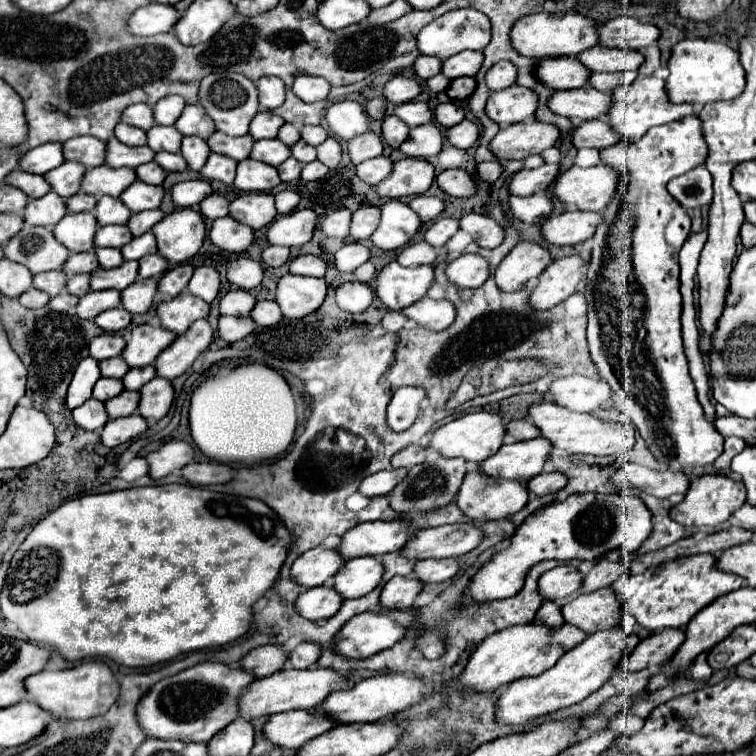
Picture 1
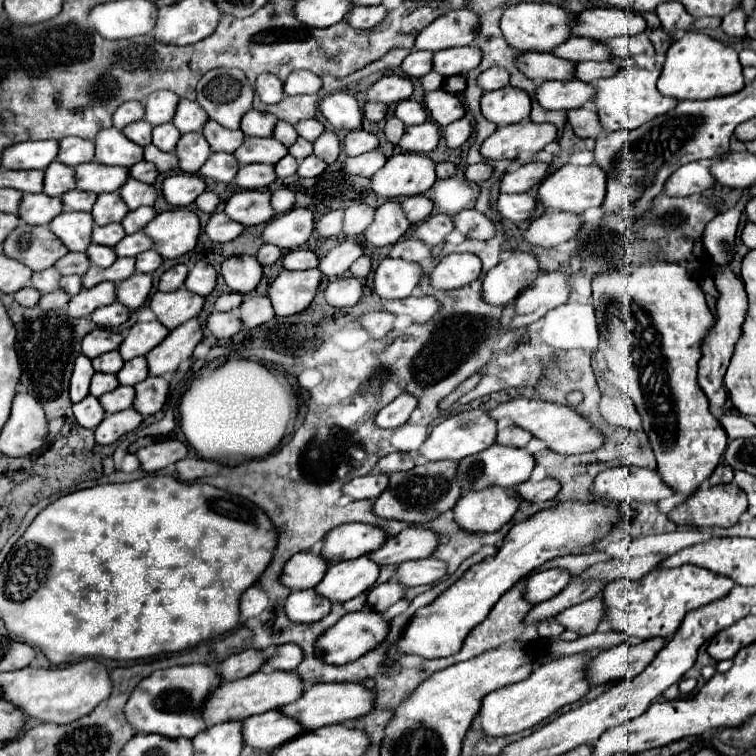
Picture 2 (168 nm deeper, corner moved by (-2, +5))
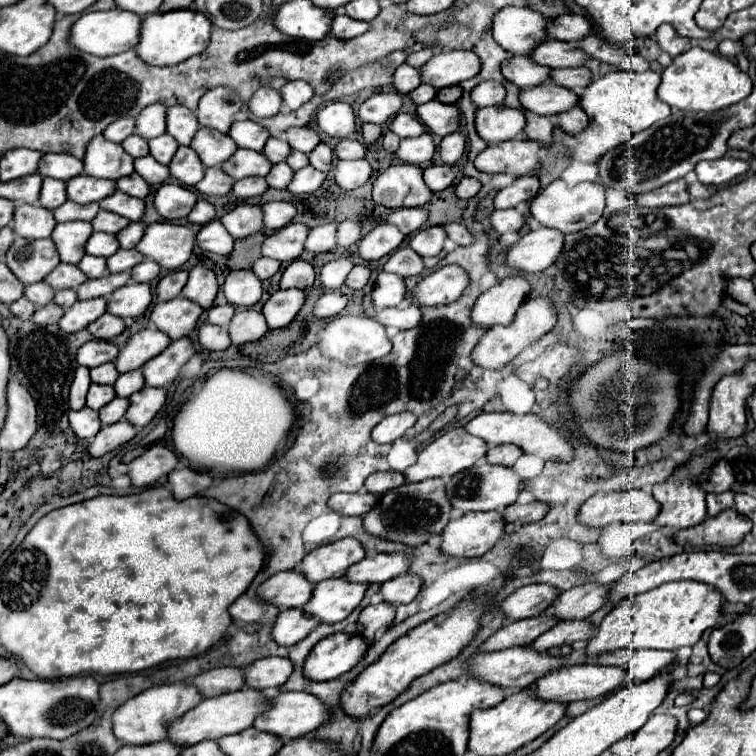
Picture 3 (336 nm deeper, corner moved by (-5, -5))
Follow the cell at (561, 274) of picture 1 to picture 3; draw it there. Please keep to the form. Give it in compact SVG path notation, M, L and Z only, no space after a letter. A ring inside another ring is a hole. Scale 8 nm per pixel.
M544 297L544 299L530 299L530 301L526 301L518 309L518 313L516 313L516 317L514 317L514 321L510 325L496 325L496 327L488 329L482 335L480 343L472 351L472 361L476 365L484 367L484 369L494 369L494 371L502 369L504 365L514 361L528 345L532 345L542 335L546 335L554 325L556 325L556 311L554 311L550 299L548 297Z

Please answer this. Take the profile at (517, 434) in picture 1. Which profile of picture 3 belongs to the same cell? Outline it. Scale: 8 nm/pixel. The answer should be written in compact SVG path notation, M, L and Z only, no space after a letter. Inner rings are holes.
M498 445L486 453L486 461L492 465L512 467L520 455L522 455L522 451L516 445Z

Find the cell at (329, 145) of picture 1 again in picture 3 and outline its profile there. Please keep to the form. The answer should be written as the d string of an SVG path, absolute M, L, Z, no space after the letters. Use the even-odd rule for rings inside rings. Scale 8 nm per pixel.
M320 143L318 147L314 147L314 149L310 151L310 165L312 165L314 169L318 169L318 171L328 173L330 167L332 167L332 149L330 149L330 145Z

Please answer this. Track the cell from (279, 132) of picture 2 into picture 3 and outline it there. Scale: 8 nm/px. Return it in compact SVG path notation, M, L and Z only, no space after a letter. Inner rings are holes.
M270 137L262 149L264 157L268 157L272 163L280 163L288 157L290 153L290 145L284 141L284 139L276 139L276 137Z

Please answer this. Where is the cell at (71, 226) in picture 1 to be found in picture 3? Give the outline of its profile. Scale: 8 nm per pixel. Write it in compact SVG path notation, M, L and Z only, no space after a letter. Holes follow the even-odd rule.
M86 221L58 223L52 231L52 241L56 243L58 257L64 263L76 265L84 255L84 245L92 235L92 225Z

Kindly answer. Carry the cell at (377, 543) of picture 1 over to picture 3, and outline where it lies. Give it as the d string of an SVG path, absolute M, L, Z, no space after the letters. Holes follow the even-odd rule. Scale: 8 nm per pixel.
M340 539L328 545L320 545L310 551L300 565L300 571L310 583L320 583L324 579L344 575L350 565L364 559L364 547L352 539Z

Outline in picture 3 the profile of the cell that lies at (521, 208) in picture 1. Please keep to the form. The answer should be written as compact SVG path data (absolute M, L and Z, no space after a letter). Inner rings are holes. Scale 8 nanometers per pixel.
M504 209L504 211L492 211L490 213L490 225L494 227L494 231L508 233L508 231L520 231L520 227L524 225L524 215L516 209Z

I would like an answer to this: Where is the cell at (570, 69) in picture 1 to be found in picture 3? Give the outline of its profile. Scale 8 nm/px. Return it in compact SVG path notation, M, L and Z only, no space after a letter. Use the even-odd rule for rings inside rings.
M510 57L502 63L502 75L506 77L506 81L518 85L520 89L546 83L548 73L548 67L534 63L530 57Z

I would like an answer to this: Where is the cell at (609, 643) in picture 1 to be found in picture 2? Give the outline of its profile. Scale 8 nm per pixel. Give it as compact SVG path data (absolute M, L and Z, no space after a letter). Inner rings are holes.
M583 653L583 657L563 657L561 661L547 661L545 665L539 665L525 681L505 685L481 701L481 729L489 737L499 735L511 735L519 733L523 729L529 729L561 709L563 705L575 703L581 697L587 695L591 689L591 681L587 677L589 659L593 659L597 653Z

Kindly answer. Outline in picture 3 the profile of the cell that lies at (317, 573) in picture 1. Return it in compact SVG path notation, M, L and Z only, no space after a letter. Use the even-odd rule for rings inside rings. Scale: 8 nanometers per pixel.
M282 571L258 587L258 597L280 611L300 609L312 597L312 583L298 571Z

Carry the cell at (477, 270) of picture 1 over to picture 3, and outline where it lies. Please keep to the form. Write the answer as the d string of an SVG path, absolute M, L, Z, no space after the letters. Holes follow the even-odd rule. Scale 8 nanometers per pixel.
M458 265L440 267L428 277L420 279L414 297L420 307L438 307L454 303L468 287L468 275Z

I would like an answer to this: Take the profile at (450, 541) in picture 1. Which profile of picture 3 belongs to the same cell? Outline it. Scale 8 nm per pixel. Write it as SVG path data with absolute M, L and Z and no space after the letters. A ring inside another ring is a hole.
M378 553L374 557L364 557L360 563L346 571L346 579L352 583L384 583L408 571L410 559L406 553Z

